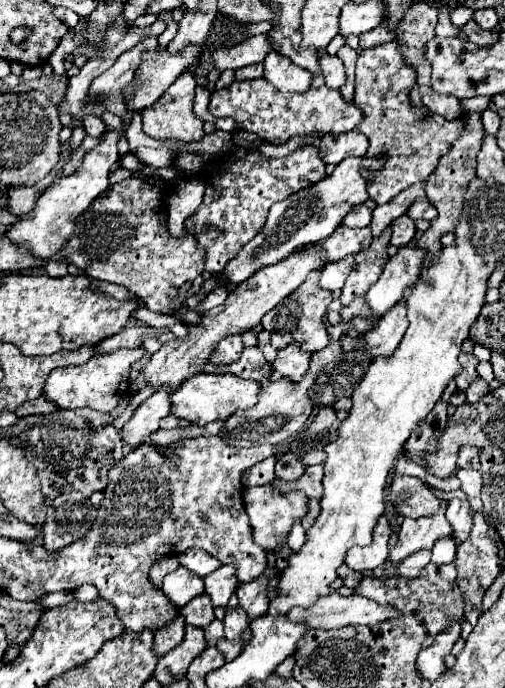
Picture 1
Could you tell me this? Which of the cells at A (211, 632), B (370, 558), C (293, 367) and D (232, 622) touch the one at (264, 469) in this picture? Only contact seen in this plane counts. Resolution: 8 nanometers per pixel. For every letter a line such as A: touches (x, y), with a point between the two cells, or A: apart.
A: apart
B: apart
C: apart
D: apart

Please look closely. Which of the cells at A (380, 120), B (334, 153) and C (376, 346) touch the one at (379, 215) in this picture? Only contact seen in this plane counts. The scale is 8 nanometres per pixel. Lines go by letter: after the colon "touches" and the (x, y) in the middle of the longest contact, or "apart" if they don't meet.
A: touches (401, 191)
B: apart
C: apart

